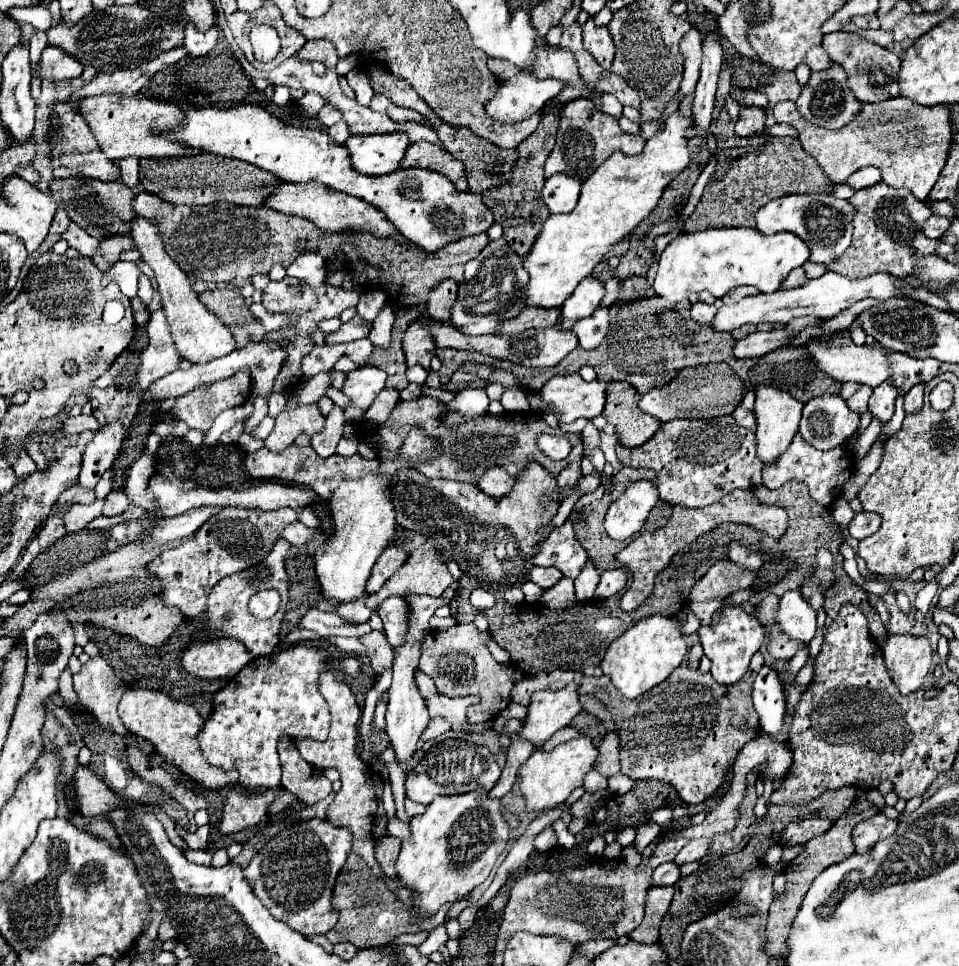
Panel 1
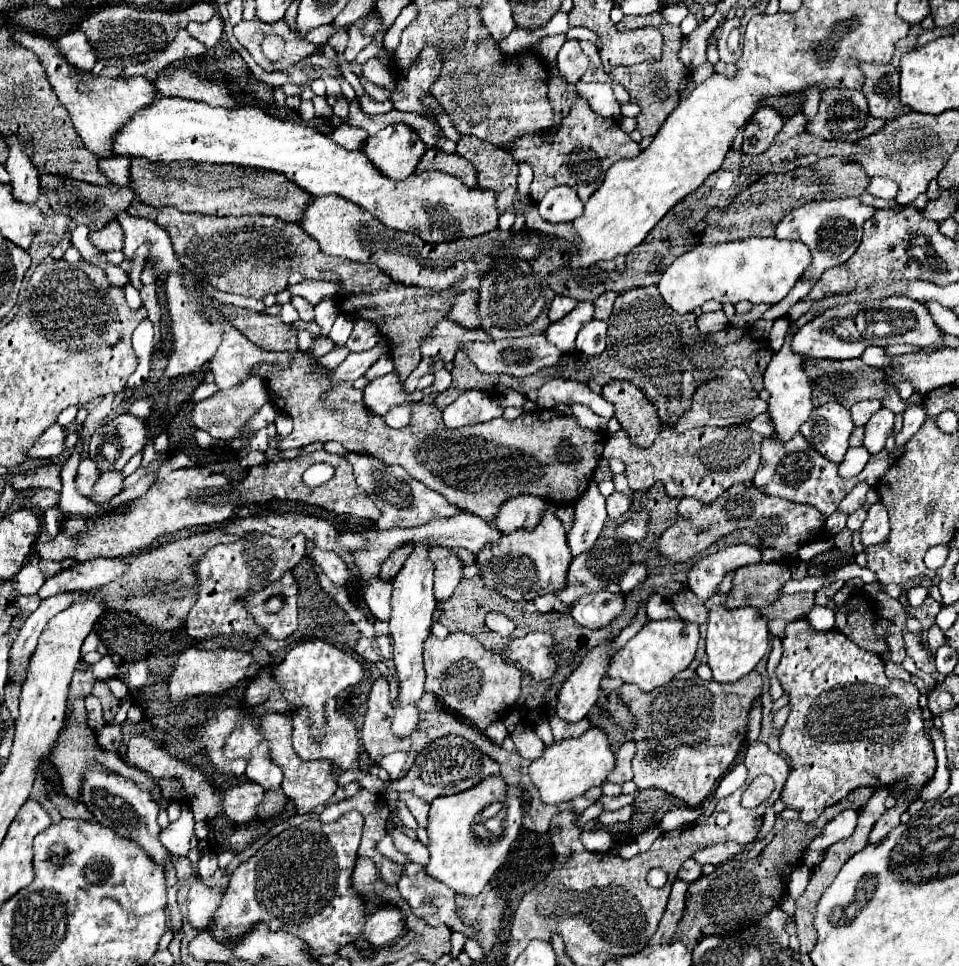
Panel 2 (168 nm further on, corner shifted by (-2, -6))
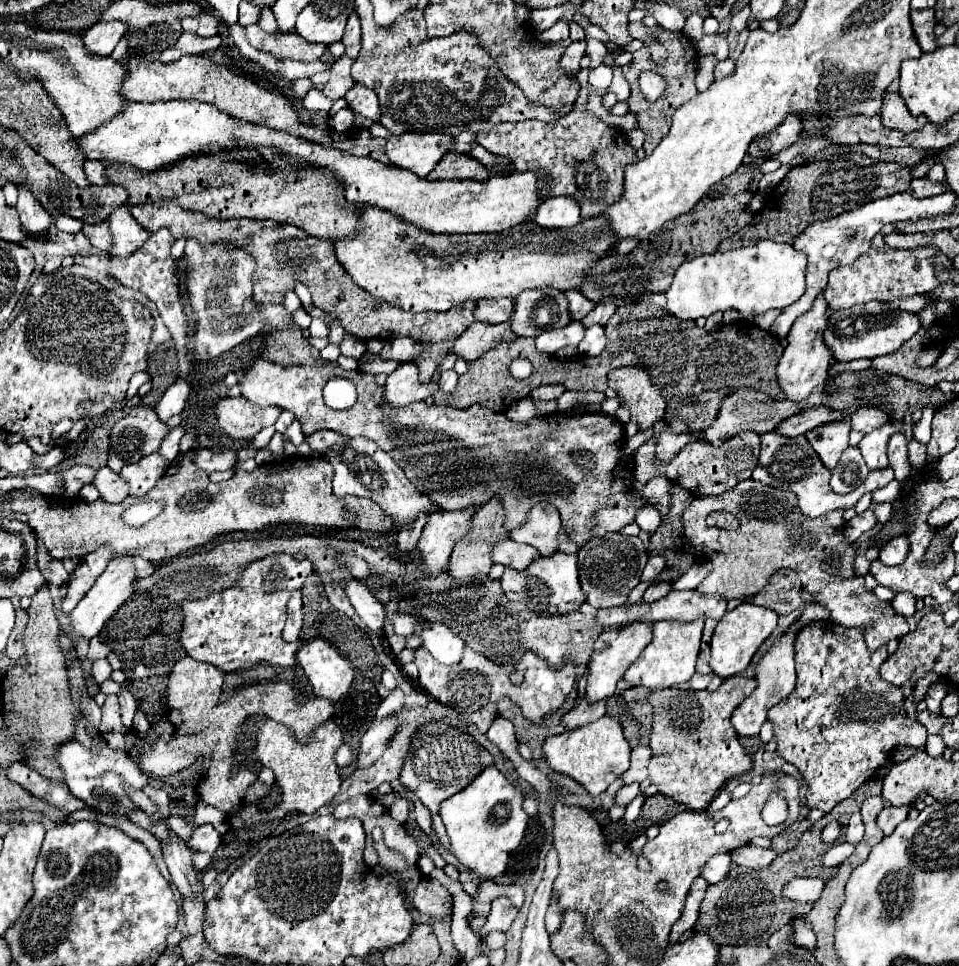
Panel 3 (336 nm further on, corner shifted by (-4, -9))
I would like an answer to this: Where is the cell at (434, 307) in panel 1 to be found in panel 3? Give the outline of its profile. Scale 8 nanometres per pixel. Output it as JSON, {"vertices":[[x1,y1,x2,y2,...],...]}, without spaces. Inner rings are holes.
{"vertices":[[499,298,499,300,479,300,479,304,473,310,475,320,485,322,485,324,501,324,507,322,511,312,513,312,513,302,509,298]]}

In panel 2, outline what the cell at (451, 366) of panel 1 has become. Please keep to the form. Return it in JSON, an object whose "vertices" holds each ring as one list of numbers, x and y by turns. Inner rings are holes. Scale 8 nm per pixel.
{"vertices":[[639,287,633,291,627,291,615,299,613,313,607,321,607,349,601,355,587,357,583,353,565,353,559,361,559,365,545,367,537,371,535,375,515,379,509,375,485,375,481,373,473,363,469,363,469,355,461,349,453,361,453,383,445,393,439,393,435,397,435,405,439,409,449,407,461,393,465,391,489,391,493,395,501,395,503,389,515,389,523,393,529,401,535,401,537,389,555,379,573,379,587,383,589,379,597,381,599,385,605,385,613,379,625,379,637,385,649,401,659,409,659,417,663,425,675,425,679,417,683,417,689,411,693,393,697,385,703,385,705,381,711,381,717,377,717,371,721,369,733,369,741,367,753,387,757,391,763,389,763,373,773,357,773,349,769,347,767,339,755,339,751,333,751,327,733,327,727,325,725,329,717,333,701,333,695,323,695,315,679,315,673,313,659,295,659,289,653,287]]}

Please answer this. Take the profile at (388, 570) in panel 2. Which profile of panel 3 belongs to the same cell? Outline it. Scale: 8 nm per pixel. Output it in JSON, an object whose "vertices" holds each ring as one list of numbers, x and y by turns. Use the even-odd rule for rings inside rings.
{"vertices":[[427,514,419,516,419,520,415,520,415,524,413,524,411,528,403,528,403,530,397,532,397,548,399,548,401,552,411,552,411,550,415,550,417,540,419,540,419,536,421,536,421,530,423,530,425,522,427,522]]}

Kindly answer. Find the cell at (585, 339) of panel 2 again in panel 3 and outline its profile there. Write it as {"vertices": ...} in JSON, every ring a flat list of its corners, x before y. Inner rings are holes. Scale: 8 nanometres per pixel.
{"vertices":[[589,326,585,338,579,344,579,352,585,356,599,356,605,348,605,330,603,326]]}

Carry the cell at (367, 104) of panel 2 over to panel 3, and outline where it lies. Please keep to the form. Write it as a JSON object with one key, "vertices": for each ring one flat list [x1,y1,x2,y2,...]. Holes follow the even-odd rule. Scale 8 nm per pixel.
{"vertices":[[355,84,355,86,345,94,345,100,347,100,349,106,355,108,361,116,365,116,365,118,369,118,369,120,373,120,373,122,379,122,379,118,381,118,381,108,379,108,379,100,377,100,377,96,375,96,373,90]]}

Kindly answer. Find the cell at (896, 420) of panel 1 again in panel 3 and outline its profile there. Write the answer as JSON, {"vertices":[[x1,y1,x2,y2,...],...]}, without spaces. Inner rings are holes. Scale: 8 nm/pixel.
{"vertices":[[767,432,761,436,761,456,759,456,759,464,753,470,753,480,765,484,765,486,773,486,779,490,791,490,797,496,797,508,809,516,809,518,817,518,823,516,831,510,849,510,857,504,857,500,865,494,865,492,873,492,877,488,887,486,893,480,893,470,881,468,881,470,873,470,869,472,867,480,855,488,849,494,835,494,829,488,829,478,831,472,823,466,823,462,819,460,819,456,815,454,815,450,811,448,809,440,801,434,795,438,787,438,787,436,779,436,775,432]]}

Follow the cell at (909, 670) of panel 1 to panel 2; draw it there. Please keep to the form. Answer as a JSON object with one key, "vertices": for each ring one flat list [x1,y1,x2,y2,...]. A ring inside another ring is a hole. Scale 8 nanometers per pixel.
{"vertices":[[887,661,887,663,885,663,885,675,887,675,887,677,891,677,891,679,911,681,911,675,909,675,901,665,895,665,893,661]]}

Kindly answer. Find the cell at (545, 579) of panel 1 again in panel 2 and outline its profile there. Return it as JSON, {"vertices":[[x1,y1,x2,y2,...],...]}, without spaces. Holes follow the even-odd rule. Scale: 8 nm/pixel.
{"vertices":[[599,537,591,551,573,557,573,563,571,563,569,573,567,573,567,587,565,587,563,591,555,593,555,595,557,595,565,605,573,605,573,601,579,601,579,597,583,597,583,595,587,595,587,593,605,591,607,585,621,581,621,573,625,573,625,569,631,567,631,555,629,555,629,551,631,551,631,549,629,549,629,543,627,543,627,541]]}

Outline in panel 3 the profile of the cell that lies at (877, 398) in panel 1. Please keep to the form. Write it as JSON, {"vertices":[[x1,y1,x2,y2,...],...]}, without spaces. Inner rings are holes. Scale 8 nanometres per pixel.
{"vertices":[[889,420,887,424,875,428,875,432,863,436,863,440,859,442,859,450,861,450,869,470,879,470,879,468,889,466,889,462,887,462,887,442,901,428,903,428,901,420]]}

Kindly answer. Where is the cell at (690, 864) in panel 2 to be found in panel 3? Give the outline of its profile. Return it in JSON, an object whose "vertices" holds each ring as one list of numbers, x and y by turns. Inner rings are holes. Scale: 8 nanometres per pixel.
{"vertices":[[717,854,705,862,705,866,701,868,701,878,705,878,709,884,717,884,727,874,729,864,731,864,729,854]]}

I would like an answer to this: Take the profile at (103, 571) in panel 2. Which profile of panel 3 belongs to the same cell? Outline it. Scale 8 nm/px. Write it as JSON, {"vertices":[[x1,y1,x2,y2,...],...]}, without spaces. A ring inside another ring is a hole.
{"vertices":[[131,558,131,562,135,564,135,572,137,572,137,576,141,576,141,578,145,578,151,570,155,570,155,564,151,564,151,562,147,562,147,560,143,560,143,558]]}

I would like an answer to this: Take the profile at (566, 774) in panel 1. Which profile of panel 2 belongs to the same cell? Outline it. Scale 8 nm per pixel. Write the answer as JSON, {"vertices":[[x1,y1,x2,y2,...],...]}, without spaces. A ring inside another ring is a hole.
{"vertices":[[589,727,581,737,547,745,543,755,529,765,529,777,533,785,539,789,543,803,561,805,583,795,587,789,605,783,607,775,613,769,615,753,611,751,611,743,605,731,599,727]]}

